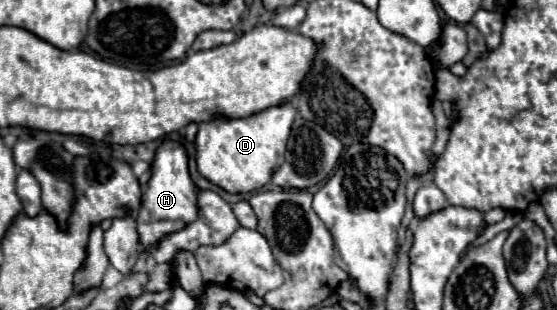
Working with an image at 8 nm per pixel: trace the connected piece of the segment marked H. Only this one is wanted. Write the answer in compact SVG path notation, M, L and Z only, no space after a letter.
M163 141L157 149L153 161L153 173L143 193L143 205L137 211L137 231L139 241L145 249L153 249L173 231L181 231L181 227L193 223L197 219L197 187L193 185L187 169L187 153L183 145Z

